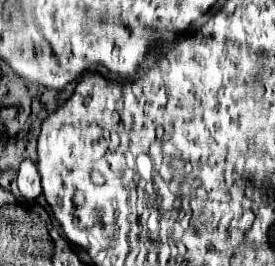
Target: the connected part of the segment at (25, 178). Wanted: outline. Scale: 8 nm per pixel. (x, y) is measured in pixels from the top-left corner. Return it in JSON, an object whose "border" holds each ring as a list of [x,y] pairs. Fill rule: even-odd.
{"border":[[[25,159],[21,163],[19,175],[17,175],[17,185],[19,185],[23,199],[27,199],[27,201],[33,201],[41,195],[41,177],[39,177],[37,165],[31,159]]]}

